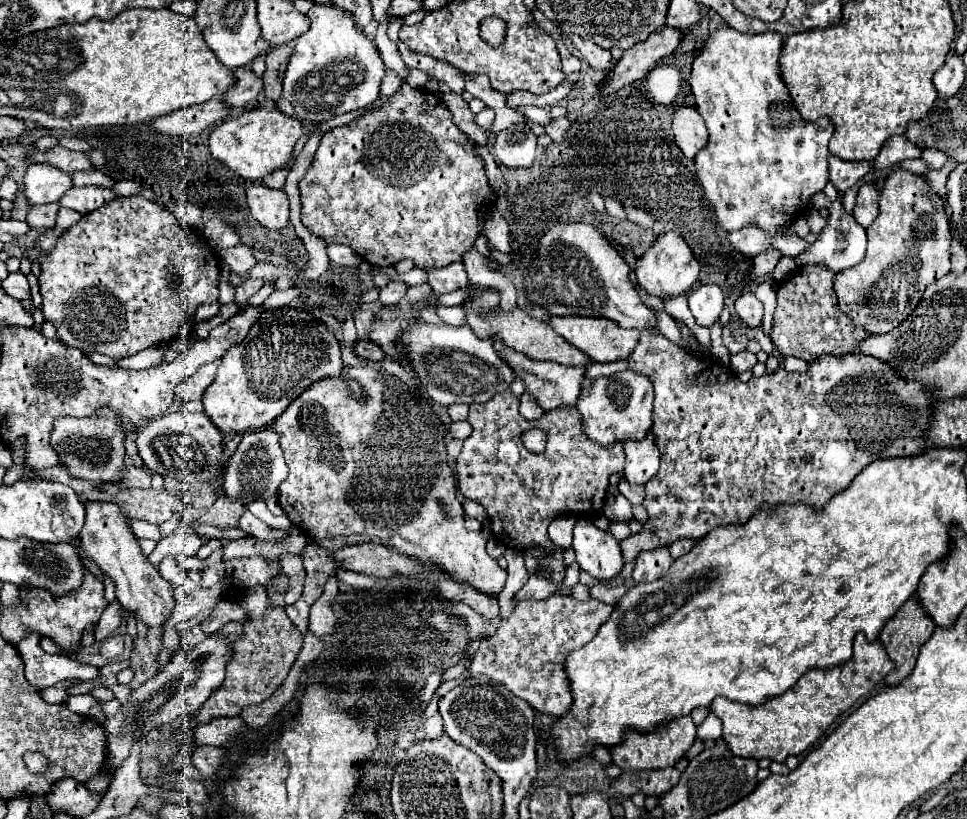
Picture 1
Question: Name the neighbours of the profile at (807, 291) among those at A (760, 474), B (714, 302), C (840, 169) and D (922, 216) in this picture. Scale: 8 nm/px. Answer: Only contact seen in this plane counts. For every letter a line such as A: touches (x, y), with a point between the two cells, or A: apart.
A: touches (833, 355)
B: apart
C: apart
D: touches (847, 312)

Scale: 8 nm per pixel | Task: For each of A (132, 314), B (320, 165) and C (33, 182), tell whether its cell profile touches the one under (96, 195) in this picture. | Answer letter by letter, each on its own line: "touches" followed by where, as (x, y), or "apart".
A: touches (99, 206)
B: apart
C: touches (63, 194)

